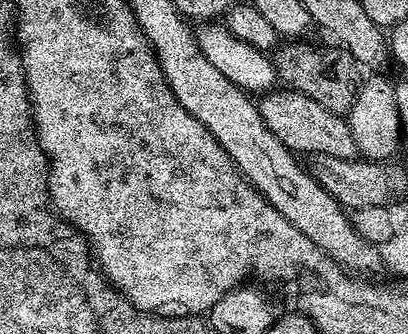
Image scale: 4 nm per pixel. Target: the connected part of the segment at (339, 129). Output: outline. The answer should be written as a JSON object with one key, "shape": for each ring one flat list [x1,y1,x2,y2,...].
{"shape":[[292,87,278,88,268,95,262,96,259,101,261,118,263,123,294,154,309,153,308,155,331,155,332,157,347,157,350,159,358,156,359,150,348,120,342,114,327,111,315,99,311,99,306,93]]}

